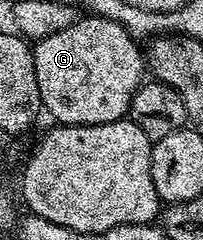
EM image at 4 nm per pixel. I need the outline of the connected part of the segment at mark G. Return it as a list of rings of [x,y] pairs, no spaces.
[[[85,16],[67,28],[40,39],[32,47],[35,76],[39,84],[42,107],[58,123],[66,126],[94,126],[104,122],[120,122],[130,113],[130,106],[143,83],[143,50],[136,46],[134,35],[112,18]]]

